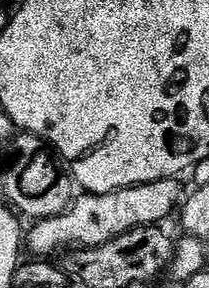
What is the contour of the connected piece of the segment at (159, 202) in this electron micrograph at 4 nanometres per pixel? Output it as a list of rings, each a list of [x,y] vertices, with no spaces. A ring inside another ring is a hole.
[[[165,178],[139,186],[129,186],[116,192],[103,194],[79,193],[62,214],[51,218],[39,218],[28,230],[28,250],[34,256],[54,256],[57,250],[71,248],[87,250],[108,244],[124,232],[132,232],[141,226],[157,226],[165,223],[170,213],[177,211],[184,201],[181,181],[178,178]]]

